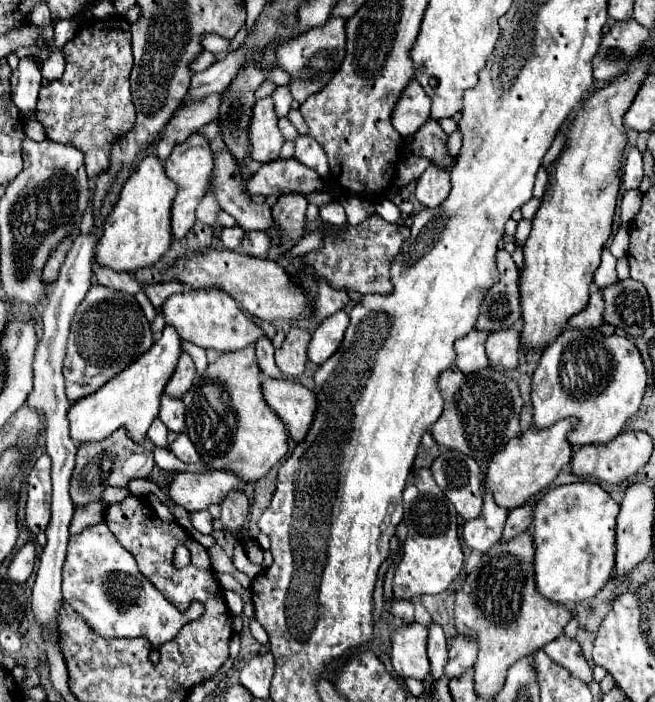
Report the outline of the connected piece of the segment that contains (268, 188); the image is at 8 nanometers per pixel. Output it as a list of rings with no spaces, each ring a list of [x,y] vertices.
[[[283,159],[283,161],[271,161],[259,167],[249,181],[247,181],[247,193],[259,193],[259,195],[289,195],[289,193],[311,193],[321,189],[321,177],[317,171],[305,167],[303,163],[295,159]]]

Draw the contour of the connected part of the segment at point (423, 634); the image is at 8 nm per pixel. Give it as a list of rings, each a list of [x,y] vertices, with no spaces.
[[[413,623],[397,629],[391,637],[391,663],[399,679],[419,679],[423,681],[429,671],[427,659],[427,627]]]

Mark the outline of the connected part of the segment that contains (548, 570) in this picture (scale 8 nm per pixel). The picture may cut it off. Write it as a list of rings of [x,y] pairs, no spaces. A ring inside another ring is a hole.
[[[589,481],[555,487],[537,501],[529,533],[535,547],[535,585],[543,597],[573,607],[583,597],[593,597],[593,593],[611,579],[615,565],[617,513],[619,505],[609,493]],[[539,565],[545,565],[543,573],[539,573]]]

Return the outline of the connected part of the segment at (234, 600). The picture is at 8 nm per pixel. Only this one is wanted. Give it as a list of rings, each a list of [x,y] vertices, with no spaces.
[[[225,591],[225,603],[233,615],[243,615],[243,597],[235,591]]]

